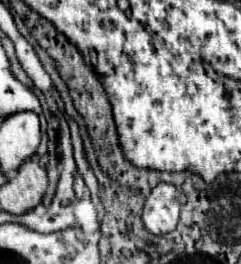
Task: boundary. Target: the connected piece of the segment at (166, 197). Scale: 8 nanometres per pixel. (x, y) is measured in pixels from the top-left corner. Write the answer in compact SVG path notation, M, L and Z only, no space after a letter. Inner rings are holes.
M158 183L142 209L142 223L152 235L166 235L176 229L180 203L176 201L176 187L170 183Z

